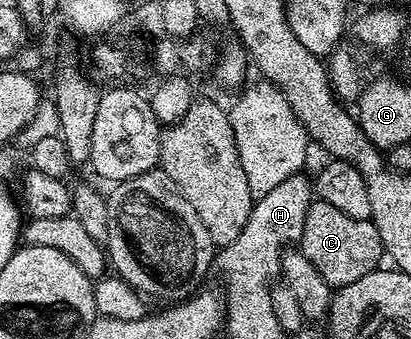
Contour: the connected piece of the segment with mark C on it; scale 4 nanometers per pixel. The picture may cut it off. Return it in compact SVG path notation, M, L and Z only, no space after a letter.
M319 199L311 203L304 218L300 251L334 290L356 282L356 278L364 278L364 274L373 272L384 260L382 239L373 220L348 218L344 210L336 210L336 206Z

